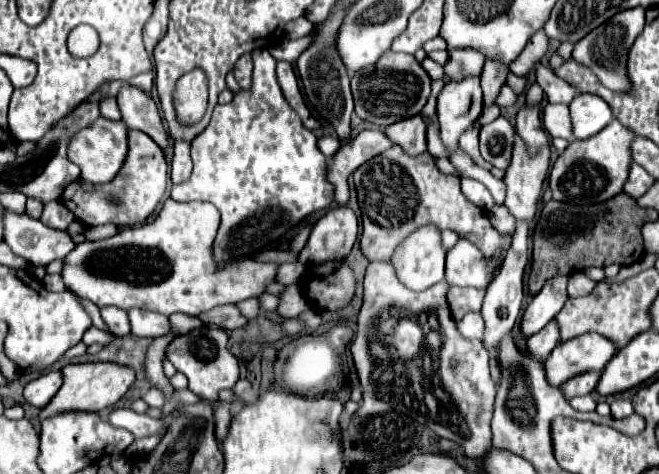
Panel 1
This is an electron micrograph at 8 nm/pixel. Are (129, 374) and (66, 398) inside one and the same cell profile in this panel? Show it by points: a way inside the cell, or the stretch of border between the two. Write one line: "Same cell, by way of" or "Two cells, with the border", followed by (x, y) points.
Same cell, by way of (115, 380), (102, 391)

